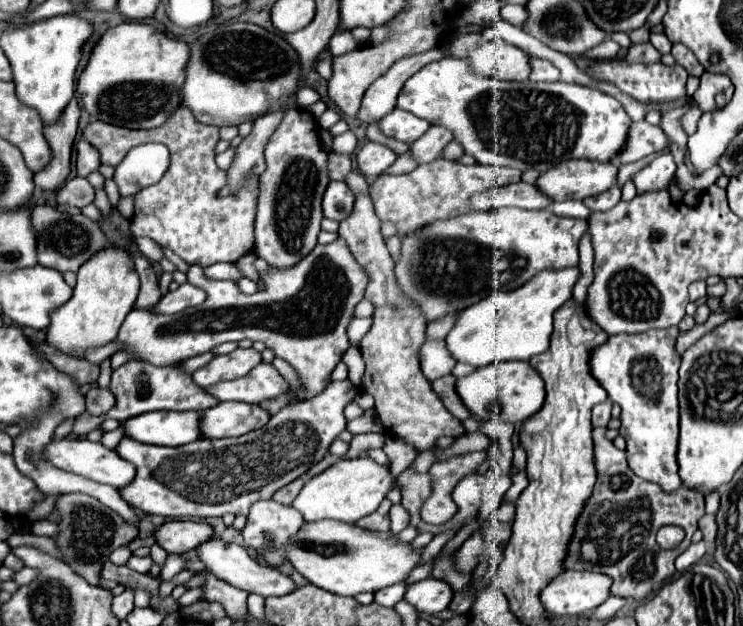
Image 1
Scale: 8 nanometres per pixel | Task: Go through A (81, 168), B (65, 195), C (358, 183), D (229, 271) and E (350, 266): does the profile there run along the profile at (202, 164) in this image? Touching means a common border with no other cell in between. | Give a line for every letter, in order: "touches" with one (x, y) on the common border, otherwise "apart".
A: touches (93, 148)
B: apart
C: apart
D: touches (219, 262)
E: touches (198, 265)

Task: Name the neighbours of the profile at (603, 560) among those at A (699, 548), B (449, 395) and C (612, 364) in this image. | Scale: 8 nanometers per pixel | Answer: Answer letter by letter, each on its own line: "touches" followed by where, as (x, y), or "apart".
A: touches (679, 556)
B: apart
C: touches (645, 478)

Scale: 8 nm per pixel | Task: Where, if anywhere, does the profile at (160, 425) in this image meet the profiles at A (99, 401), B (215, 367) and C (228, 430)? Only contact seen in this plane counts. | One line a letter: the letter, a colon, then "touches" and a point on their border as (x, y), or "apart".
A: apart
B: apart
C: touches (200, 425)

